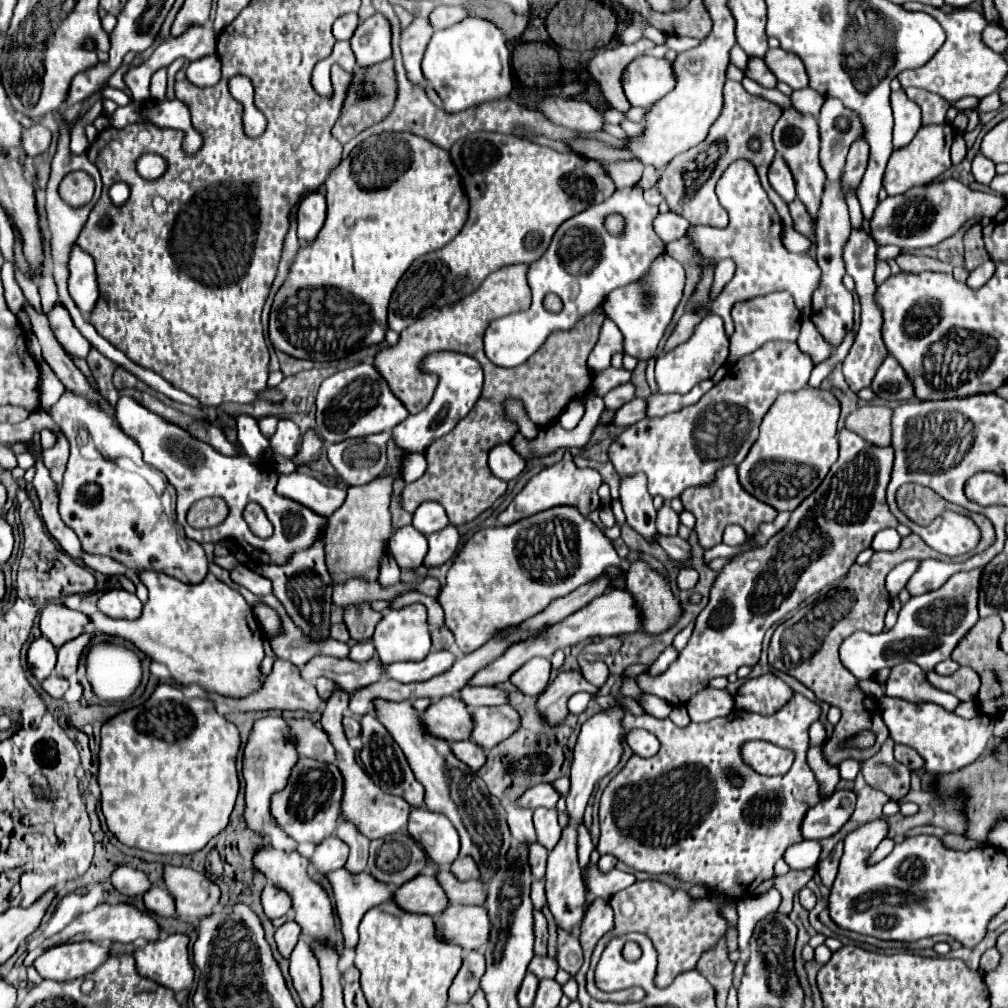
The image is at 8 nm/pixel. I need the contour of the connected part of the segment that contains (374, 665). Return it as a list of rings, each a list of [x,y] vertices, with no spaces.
[[[314,656],[310,662],[304,664],[304,668],[300,670],[300,676],[310,684],[314,684],[318,676],[326,676],[326,678],[342,684],[342,688],[346,688],[351,696],[356,688],[362,688],[362,686],[368,686],[368,684],[380,680],[384,674],[380,672],[380,660],[376,656],[368,662]]]

